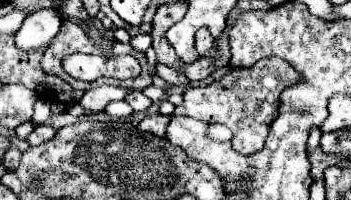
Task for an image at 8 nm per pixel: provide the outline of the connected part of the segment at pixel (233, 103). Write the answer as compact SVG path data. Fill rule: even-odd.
M264 57L250 69L232 69L220 81L206 87L192 87L184 91L184 103L176 107L176 115L184 113L188 117L204 119L208 123L228 125L234 133L234 147L238 151L256 153L264 147L270 123L278 115L280 93L288 83L298 81L296 71L280 57Z

